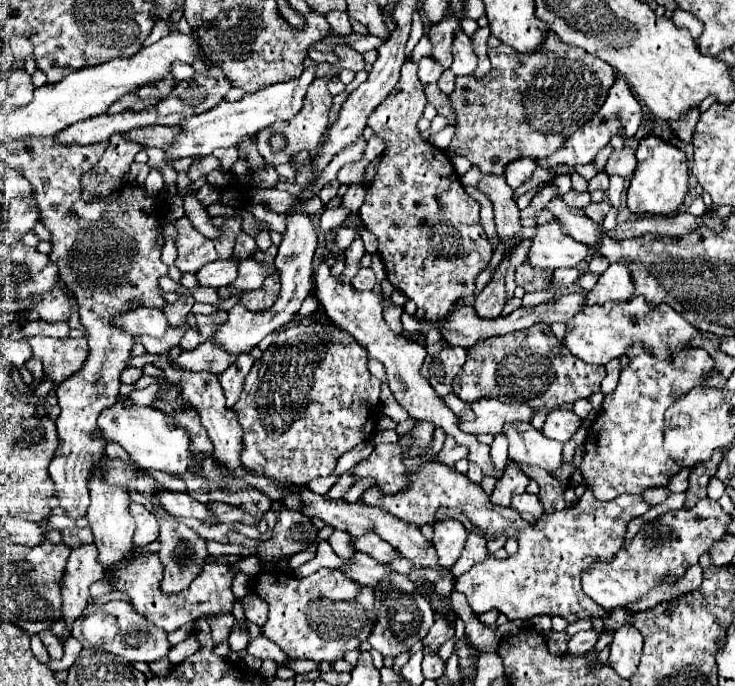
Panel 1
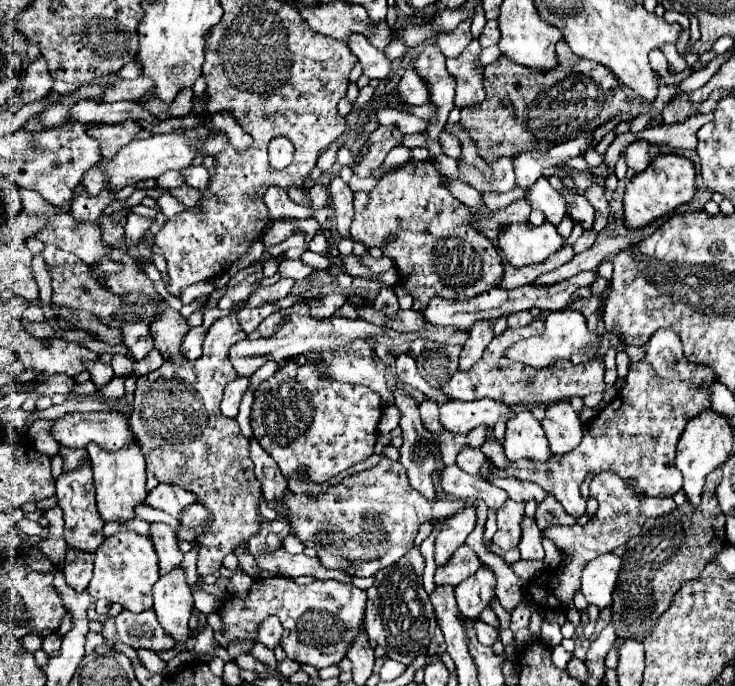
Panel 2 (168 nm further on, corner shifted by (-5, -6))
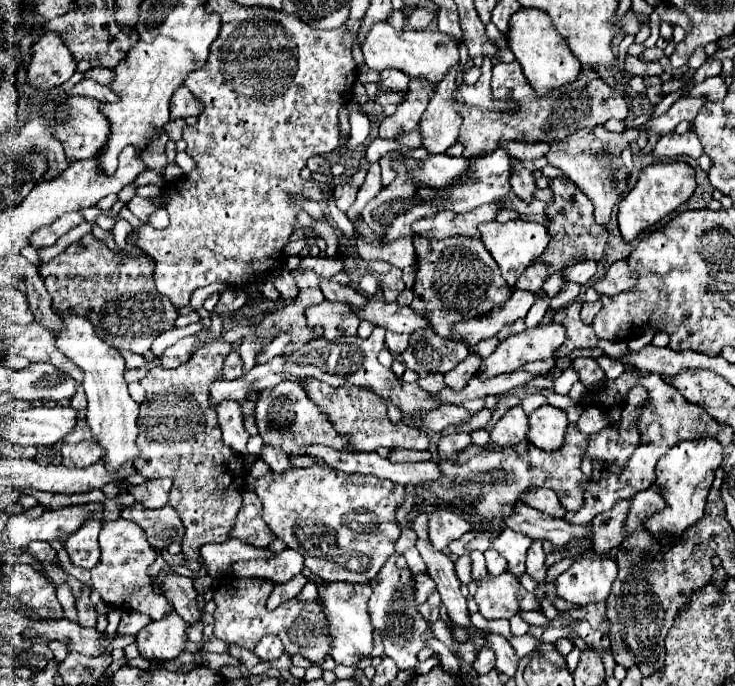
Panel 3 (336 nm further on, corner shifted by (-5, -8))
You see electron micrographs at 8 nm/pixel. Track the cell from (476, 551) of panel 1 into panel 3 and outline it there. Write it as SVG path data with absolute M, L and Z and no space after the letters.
M420 573L416 577L416 587L418 587L416 601L420 601L420 603L426 603L428 597L436 591L436 583L434 583L434 579L428 573Z

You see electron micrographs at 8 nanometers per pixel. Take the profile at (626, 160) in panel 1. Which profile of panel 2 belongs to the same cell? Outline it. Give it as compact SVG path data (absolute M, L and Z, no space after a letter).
M634 141L632 145L626 147L626 157L628 157L628 167L634 171L634 173L640 173L648 167L648 163L652 161L650 157L650 141Z

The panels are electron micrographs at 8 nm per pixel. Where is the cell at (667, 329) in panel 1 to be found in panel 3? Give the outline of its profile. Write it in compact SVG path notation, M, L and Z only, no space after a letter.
M548 323L548 325L538 325L534 329L526 329L502 341L496 347L496 351L482 361L478 377L486 379L486 377L514 371L528 361L552 359L554 351L564 341L566 341L564 325Z

